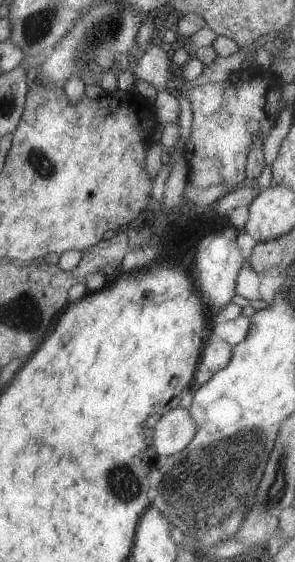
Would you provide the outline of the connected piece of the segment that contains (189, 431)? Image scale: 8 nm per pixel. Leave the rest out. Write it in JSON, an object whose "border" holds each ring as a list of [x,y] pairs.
{"border":[[[180,406],[169,410],[154,427],[154,450],[159,460],[180,452],[196,434],[194,418]]]}

